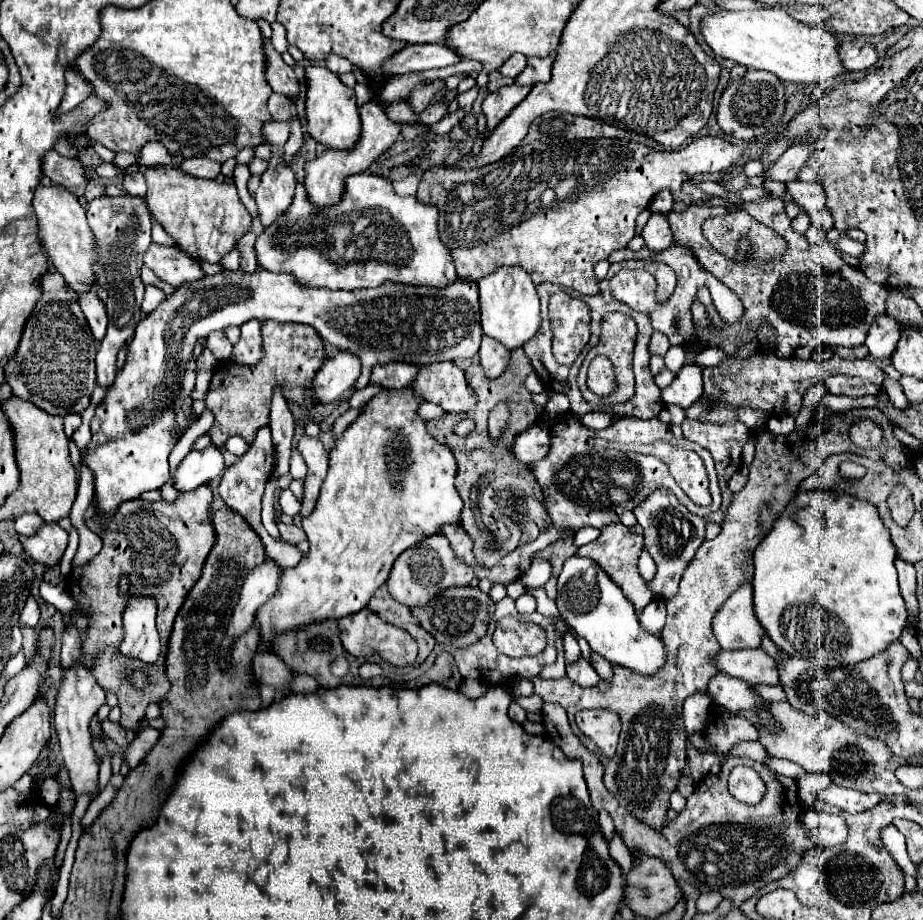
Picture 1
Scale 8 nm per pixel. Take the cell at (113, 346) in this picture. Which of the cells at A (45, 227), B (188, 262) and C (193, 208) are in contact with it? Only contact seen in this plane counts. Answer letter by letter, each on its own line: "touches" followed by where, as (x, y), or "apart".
A: touches (96, 242)
B: touches (145, 252)
C: touches (147, 207)

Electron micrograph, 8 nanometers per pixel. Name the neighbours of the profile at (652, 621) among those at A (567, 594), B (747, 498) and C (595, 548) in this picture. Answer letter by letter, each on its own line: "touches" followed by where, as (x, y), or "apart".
A: touches (644, 627)
B: touches (665, 616)
C: touches (646, 605)

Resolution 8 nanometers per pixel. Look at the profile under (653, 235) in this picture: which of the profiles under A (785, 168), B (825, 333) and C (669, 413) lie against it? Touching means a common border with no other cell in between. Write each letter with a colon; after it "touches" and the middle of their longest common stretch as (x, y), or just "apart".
A: apart
B: touches (670, 228)
C: apart

